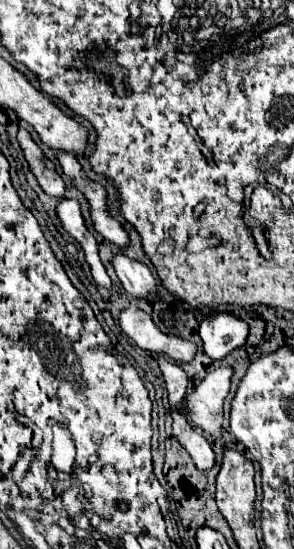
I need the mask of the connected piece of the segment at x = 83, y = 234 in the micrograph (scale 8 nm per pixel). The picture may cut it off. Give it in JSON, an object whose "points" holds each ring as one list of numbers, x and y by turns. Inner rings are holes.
{"points":[[64,199,64,201,60,201,60,205,58,205,58,217,60,217,64,229,82,245,94,281,98,285,110,289,112,281,110,281,110,277,108,277,108,273,106,273,106,269,104,269,104,265,100,261,98,243,96,243,94,235,90,233,90,229,86,227,80,203,76,199]]}

